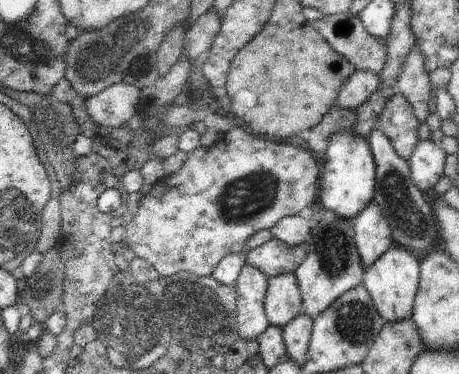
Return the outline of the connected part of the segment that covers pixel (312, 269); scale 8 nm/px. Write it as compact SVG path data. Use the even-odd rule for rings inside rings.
M326 210L324 217L318 223L313 223L307 243L308 254L295 272L303 300L302 310L312 319L324 313L340 295L362 284L365 270L362 268L354 235L354 221L342 219L331 210Z

